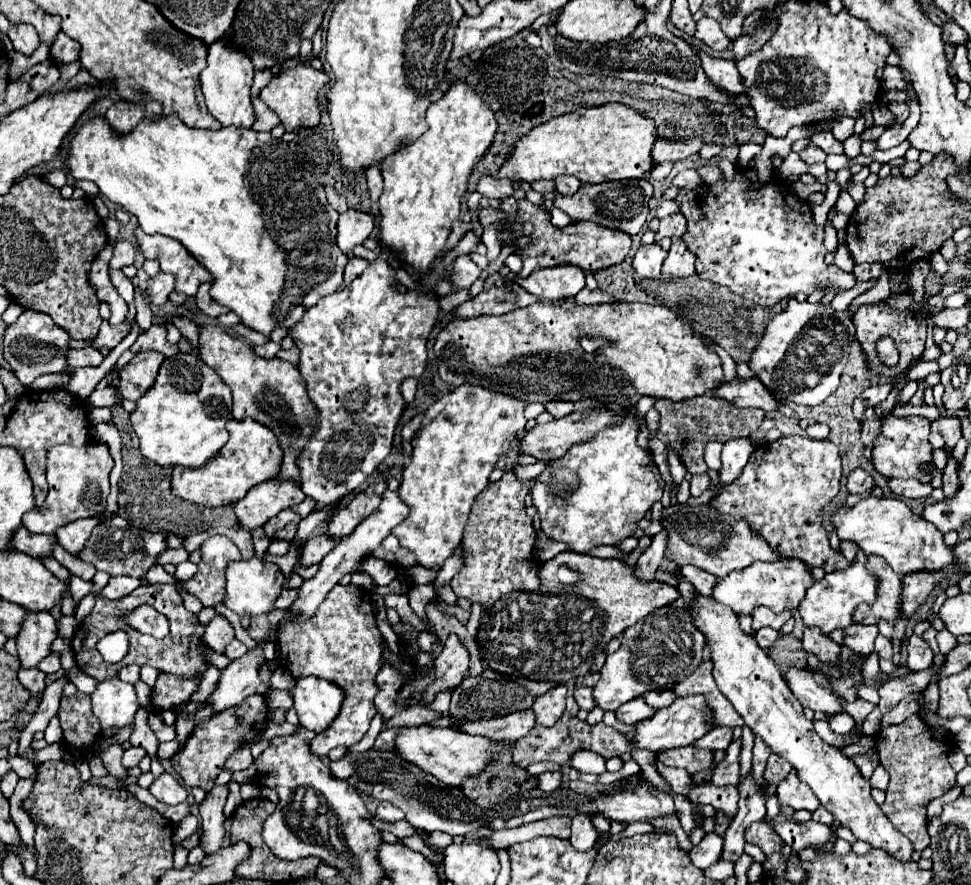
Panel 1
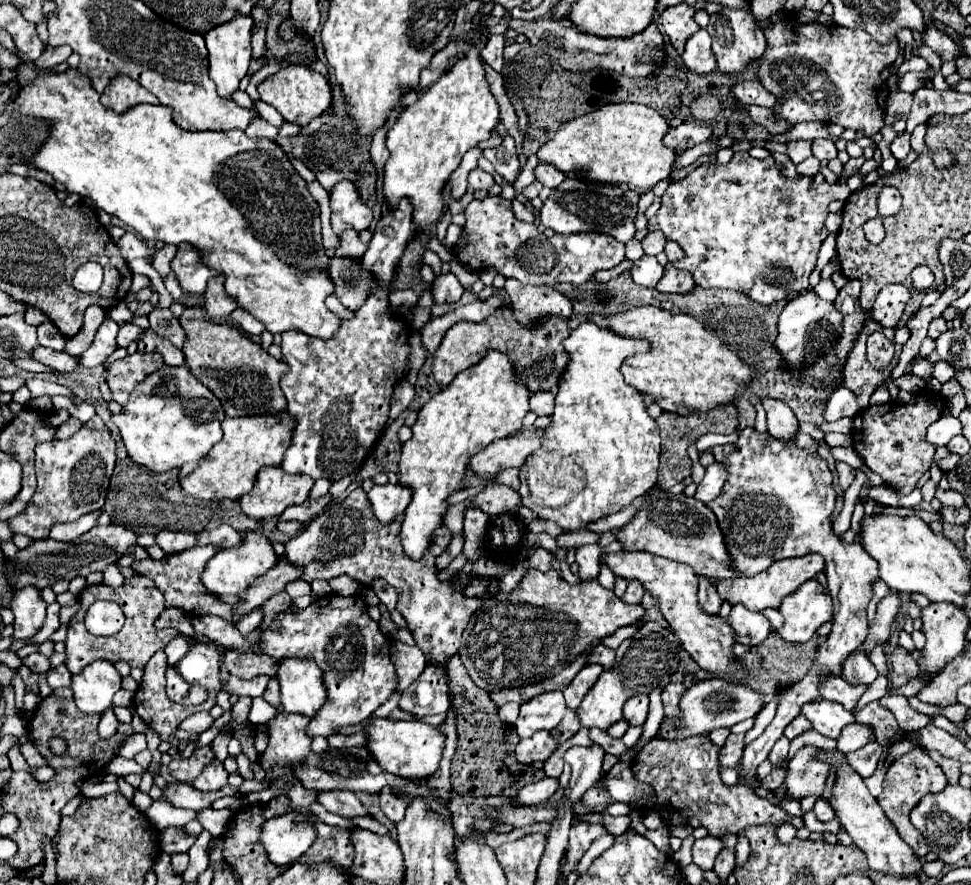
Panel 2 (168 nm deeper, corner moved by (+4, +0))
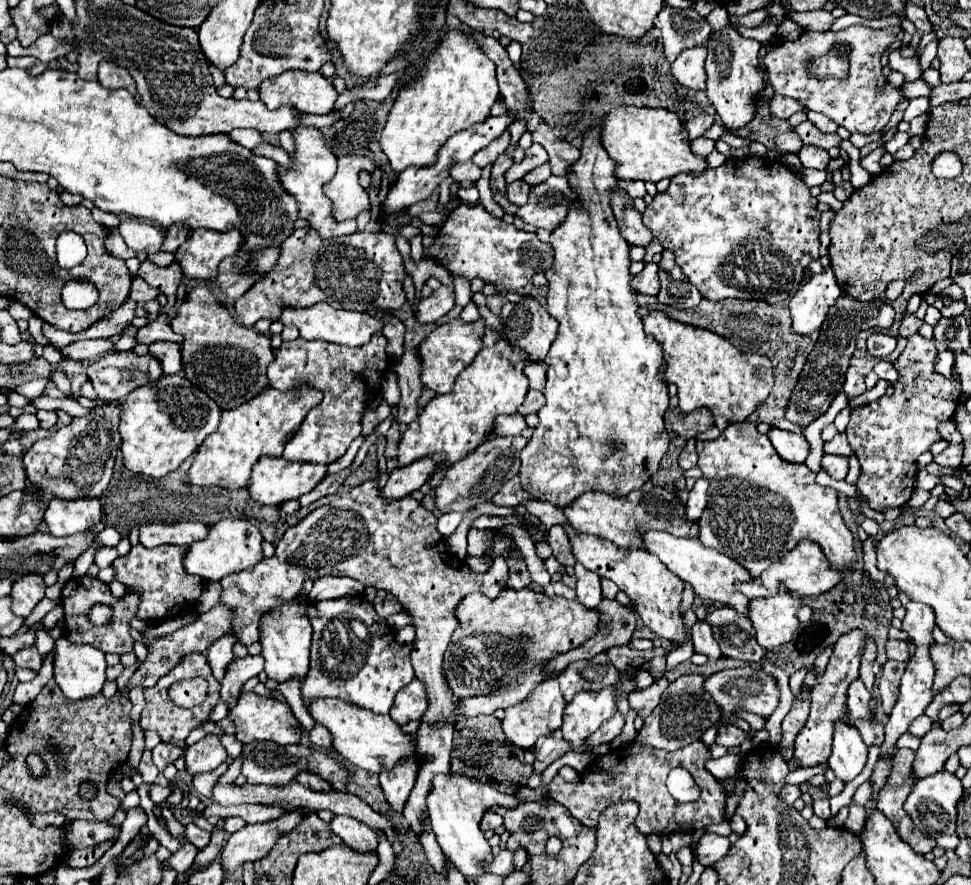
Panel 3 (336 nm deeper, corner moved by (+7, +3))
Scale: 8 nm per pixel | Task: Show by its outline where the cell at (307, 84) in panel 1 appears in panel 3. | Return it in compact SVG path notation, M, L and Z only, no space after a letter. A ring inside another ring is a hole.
M287 70L275 78L265 80L259 86L259 96L269 110L277 110L281 106L293 106L299 114L329 114L337 100L337 92L329 78L321 72L301 72L301 70Z

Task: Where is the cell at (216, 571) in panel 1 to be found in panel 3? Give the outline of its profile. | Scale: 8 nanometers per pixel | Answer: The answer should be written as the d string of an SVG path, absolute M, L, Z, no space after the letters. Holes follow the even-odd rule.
M137 544L131 548L129 554L119 556L113 562L115 580L125 584L129 590L137 590L137 594L141 594L137 618L157 624L173 618L175 614L181 614L181 610L191 606L191 580L201 578L195 578L185 572L183 568L185 550L187 550L185 546L157 546L149 550L143 544Z

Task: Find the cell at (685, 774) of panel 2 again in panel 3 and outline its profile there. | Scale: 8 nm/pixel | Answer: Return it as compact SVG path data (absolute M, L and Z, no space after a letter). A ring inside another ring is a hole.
M637 742L627 744L623 748L611 748L605 756L599 756L591 766L587 766L581 772L579 782L569 784L561 776L555 776L553 782L549 784L549 796L557 804L565 806L575 820L579 820L585 828L595 828L599 814L609 806L609 802L627 802L635 800L639 802L639 816L637 816L637 828L641 834L671 834L671 832L689 832L689 830L699 830L709 824L719 824L723 822L723 808L727 800L727 792L715 780L705 768L705 760L709 760L709 748L703 742L691 742L689 746L667 752L667 750L657 750L653 746L641 746ZM673 768L685 768L691 772L695 784L701 788L701 796L695 802L681 804L671 798L667 792L665 780L667 774Z

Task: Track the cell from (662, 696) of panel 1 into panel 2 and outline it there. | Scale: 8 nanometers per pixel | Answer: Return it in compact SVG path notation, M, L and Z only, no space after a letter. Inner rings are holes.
M670 683L670 685L666 685L664 689L662 689L662 703L664 703L664 717L676 717L678 715L678 701L680 701L680 697L682 697L682 693L684 693L686 689L684 689L684 685L682 683Z

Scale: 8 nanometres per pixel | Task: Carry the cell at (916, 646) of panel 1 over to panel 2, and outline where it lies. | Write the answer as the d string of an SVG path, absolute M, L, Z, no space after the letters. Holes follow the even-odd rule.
M896 647L892 653L892 673L890 673L890 685L900 687L908 683L910 679L918 677L918 661L912 657L912 653L904 647Z

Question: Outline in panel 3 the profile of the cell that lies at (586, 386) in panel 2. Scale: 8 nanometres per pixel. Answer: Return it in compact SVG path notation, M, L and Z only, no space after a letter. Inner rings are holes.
M595 128L581 136L579 152L579 160L567 174L569 184L579 198L579 208L571 208L565 222L561 222L549 238L553 266L545 270L549 282L547 312L559 322L559 334L549 348L547 378L541 390L547 402L537 412L539 424L519 457L523 488L535 498L555 498L553 504L561 508L583 492L593 490L625 496L631 490L641 488L649 476L657 472L659 460L669 446L669 434L663 422L663 414L669 406L667 382L661 378L661 370L665 370L663 348L643 330L643 320L637 314L639 304L635 290L631 288L633 274L629 272L629 242L619 234L611 210L611 194L619 188L615 176L617 164L601 146L601 130Z

